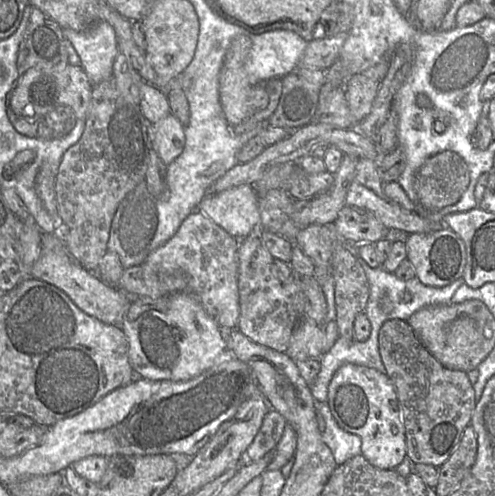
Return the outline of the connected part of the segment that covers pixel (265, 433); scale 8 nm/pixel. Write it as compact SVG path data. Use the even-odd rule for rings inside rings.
M270 408L251 445L245 452L245 460L255 462L276 448L280 442L287 421L276 410Z

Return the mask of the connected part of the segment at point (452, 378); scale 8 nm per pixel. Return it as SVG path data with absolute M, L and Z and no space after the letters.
M391 319L383 323L379 330L378 347L386 374L392 381L405 427L407 456L413 464L441 467L458 445L465 428L471 425L476 407L474 387L467 373L444 367L422 345L407 321Z

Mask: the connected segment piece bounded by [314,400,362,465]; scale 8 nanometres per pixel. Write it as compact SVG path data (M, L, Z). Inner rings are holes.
M315 400L315 409L326 423L324 432L321 433L325 444L330 448L337 465L361 455L361 438L355 434L343 430L335 420L327 402Z

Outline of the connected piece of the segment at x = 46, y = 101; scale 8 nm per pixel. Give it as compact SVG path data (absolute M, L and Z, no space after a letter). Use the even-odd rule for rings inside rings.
M43 66L28 69L19 79L9 100L9 107L24 117L44 115L60 105L72 108L76 119L85 119L92 94L92 84L81 66Z

